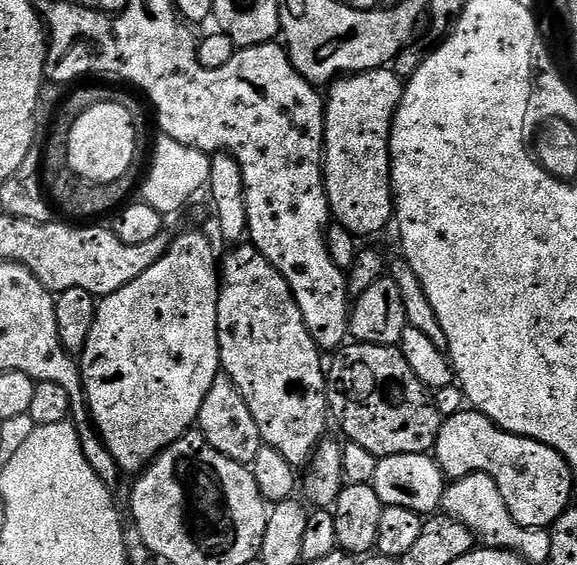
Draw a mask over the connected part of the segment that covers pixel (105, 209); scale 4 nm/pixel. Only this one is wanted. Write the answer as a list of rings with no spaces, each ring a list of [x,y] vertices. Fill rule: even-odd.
[[[100,85],[80,87],[76,92],[69,94],[60,104],[55,113],[54,122],[51,124],[52,132],[48,135],[48,144],[42,147],[42,182],[47,198],[57,208],[65,211],[67,218],[72,221],[96,221],[99,215],[111,216],[129,198],[132,191],[131,178],[125,177],[113,183],[90,183],[81,179],[74,173],[68,164],[68,138],[72,132],[72,121],[77,115],[86,113],[92,107],[92,99],[104,100],[100,95]],[[124,199],[124,200],[123,200]],[[60,206],[60,207],[59,207]]]

